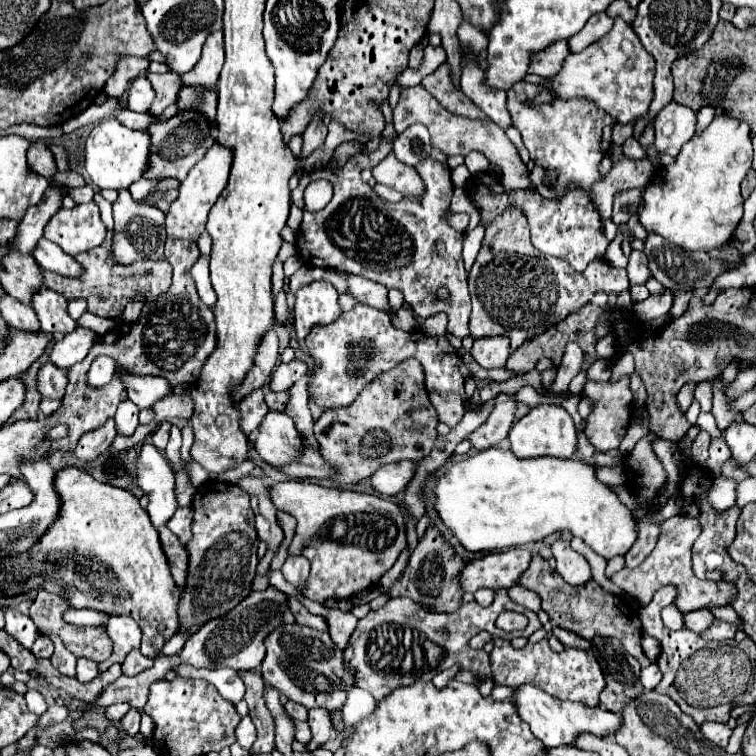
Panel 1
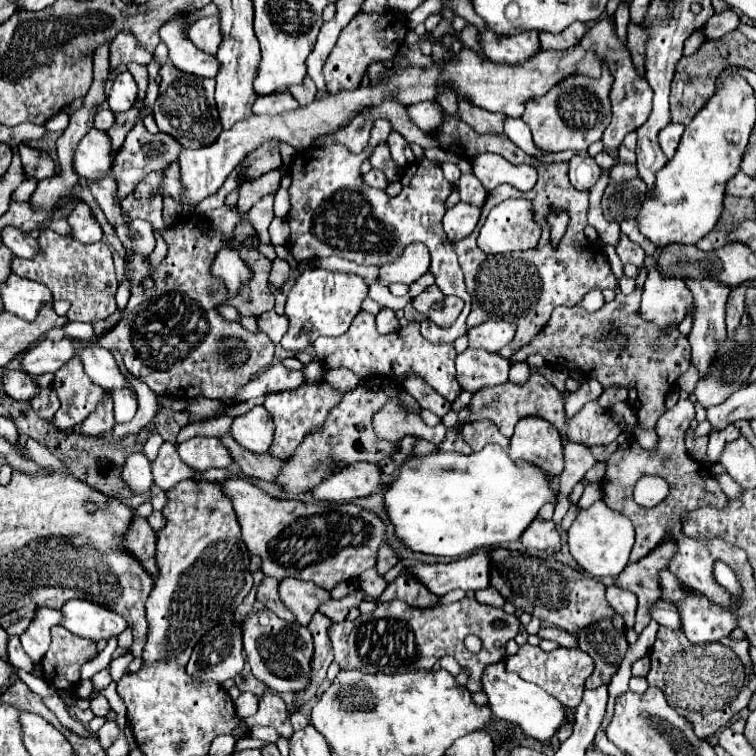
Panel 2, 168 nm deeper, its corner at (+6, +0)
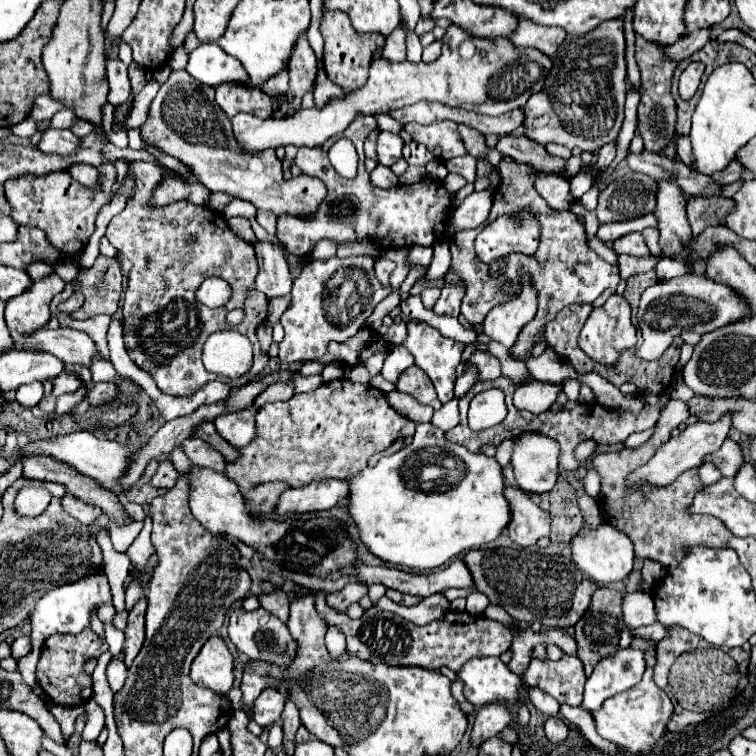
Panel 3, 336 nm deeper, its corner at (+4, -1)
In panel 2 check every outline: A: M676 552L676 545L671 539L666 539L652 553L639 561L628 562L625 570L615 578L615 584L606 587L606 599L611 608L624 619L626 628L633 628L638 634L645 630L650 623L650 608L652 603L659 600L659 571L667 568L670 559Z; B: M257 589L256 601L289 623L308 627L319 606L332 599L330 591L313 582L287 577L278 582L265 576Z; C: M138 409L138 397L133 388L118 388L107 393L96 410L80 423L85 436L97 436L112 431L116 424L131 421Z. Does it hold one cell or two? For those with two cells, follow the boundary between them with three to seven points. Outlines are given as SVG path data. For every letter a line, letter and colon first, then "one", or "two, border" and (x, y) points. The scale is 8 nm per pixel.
A: two, border (614, 584), (627, 591), (631, 591), (637, 597), (633, 627)
B: two, border (278, 582), (277, 593), (279, 598), (296, 621)
C: two, border (110, 393), (113, 401), (113, 419), (115, 424)

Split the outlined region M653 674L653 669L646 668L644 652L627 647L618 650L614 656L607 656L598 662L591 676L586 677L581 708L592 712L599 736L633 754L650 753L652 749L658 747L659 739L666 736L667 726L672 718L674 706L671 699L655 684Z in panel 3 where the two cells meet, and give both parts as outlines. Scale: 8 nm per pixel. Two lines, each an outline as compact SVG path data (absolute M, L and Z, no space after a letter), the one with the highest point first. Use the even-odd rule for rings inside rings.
M627 647L614 656L607 656L597 663L591 676L586 677L581 708L599 711L608 698L639 684L645 669L644 652L639 649Z
M646 668L639 684L608 698L599 711L592 712L599 736L633 754L650 753L658 747L659 739L666 736L672 718L674 706L671 699L655 684L653 674L653 669Z

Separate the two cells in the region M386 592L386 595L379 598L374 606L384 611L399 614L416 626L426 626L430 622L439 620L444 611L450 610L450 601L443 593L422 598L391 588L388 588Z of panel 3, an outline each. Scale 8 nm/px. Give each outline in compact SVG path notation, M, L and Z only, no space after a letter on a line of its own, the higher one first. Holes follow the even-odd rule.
M388 588L386 592L386 598L389 598L393 602L396 602L397 604L400 604L402 606L415 606L416 604L420 604L421 600L423 600L422 597L398 592L397 590L393 590L391 588Z
M437 593L432 596L427 596L421 600L420 604L407 607L393 602L391 599L386 598L386 595L379 598L375 602L375 607L384 611L391 611L405 620L410 620L416 626L426 626L430 622L439 620L444 611L450 610L450 601L443 595Z

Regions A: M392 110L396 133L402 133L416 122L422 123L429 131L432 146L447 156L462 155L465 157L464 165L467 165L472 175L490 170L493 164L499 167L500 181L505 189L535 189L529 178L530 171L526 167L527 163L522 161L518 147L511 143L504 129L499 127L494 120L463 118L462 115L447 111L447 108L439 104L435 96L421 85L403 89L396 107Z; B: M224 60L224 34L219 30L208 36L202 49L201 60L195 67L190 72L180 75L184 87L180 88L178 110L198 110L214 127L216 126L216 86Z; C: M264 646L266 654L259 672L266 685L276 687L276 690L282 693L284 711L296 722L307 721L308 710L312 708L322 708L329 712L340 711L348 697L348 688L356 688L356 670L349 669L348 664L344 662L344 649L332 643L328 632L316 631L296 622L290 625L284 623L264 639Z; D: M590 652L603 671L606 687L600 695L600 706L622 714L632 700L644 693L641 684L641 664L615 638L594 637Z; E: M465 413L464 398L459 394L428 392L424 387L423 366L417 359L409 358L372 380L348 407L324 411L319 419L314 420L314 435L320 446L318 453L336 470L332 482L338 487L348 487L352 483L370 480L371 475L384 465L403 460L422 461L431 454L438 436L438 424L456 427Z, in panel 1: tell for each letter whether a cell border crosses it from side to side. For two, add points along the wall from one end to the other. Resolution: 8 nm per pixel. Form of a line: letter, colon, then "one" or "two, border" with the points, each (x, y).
A: two, border (464, 156), (471, 150), (476, 149), (491, 164)
B: two, border (184, 86), (200, 86), (215, 88)
C: two, border (283, 699), (288, 697), (292, 701), (298, 702), (307, 710)
D: one
E: two, border (429, 392), (428, 396), (437, 413), (439, 422)

